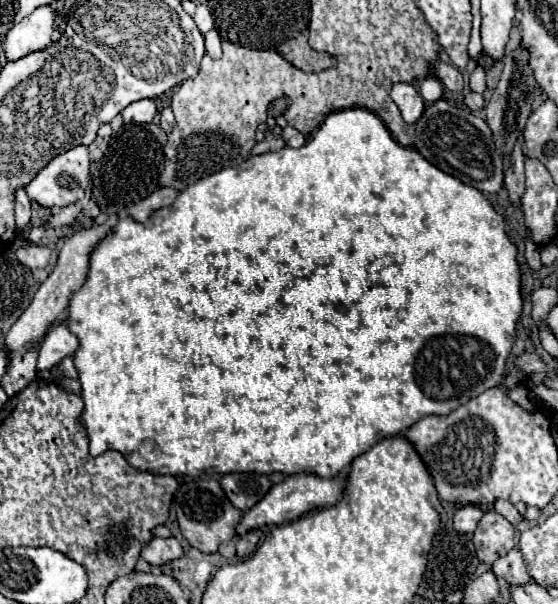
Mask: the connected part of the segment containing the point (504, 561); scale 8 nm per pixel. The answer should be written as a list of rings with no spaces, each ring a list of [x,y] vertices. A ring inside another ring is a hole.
[[[518,548],[512,549],[504,557],[500,557],[494,565],[492,565],[492,571],[502,577],[508,585],[524,585],[524,583],[530,583],[532,577],[528,575],[526,571],[526,565],[524,565],[524,559],[522,559],[522,553]]]

